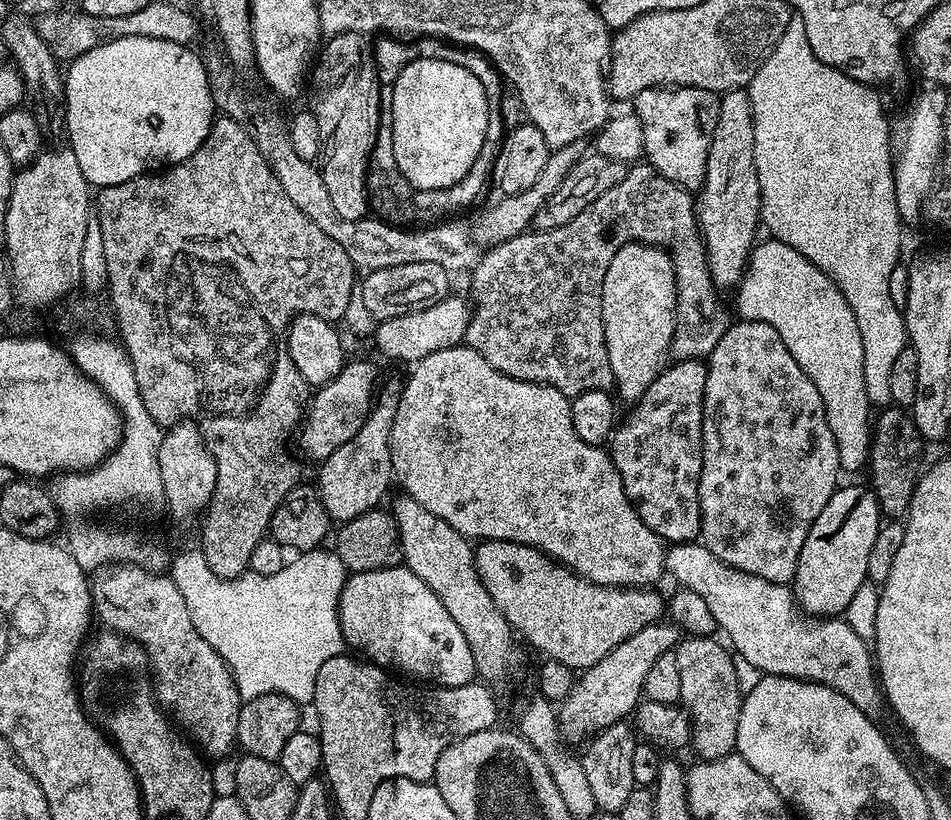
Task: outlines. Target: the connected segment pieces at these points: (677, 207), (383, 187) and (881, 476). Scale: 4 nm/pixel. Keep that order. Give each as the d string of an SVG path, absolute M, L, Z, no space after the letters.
M640 162L629 167L628 173L622 178L622 182L618 182L618 186L610 186L610 190L606 190L606 194L594 198L594 202L590 202L586 206L586 210L582 210L582 214L578 214L578 218L570 218L570 222L566 222L566 226L554 226L550 230L529 230L501 244L491 245L481 255L476 267L470 272L470 277L472 276L470 303L473 310L470 322L466 326L464 344L469 348L478 350L478 354L482 354L482 358L486 358L486 362L490 362L490 366L494 366L494 370L498 370L510 378L529 380L535 384L549 384L557 388L563 396L569 398L590 390L608 392L613 387L613 382L610 358L606 354L606 338L604 337L604 323L602 322L602 282L606 270L610 266L610 258L614 258L614 254L618 254L618 250L622 250L622 246L627 244L655 244L656 247L667 251L676 268L677 318L676 332L672 335L671 359L673 361L699 360L708 357L714 350L714 346L718 346L724 331L728 329L730 317L728 317L727 310L724 309L723 302L720 301L721 293L718 291L716 283L713 282L708 269L708 251L705 250L704 238L700 235L700 223L696 221L696 200L689 189L670 182L670 178L658 174L658 170L654 170L651 164L647 162Z
M384 34L377 40L380 41L375 41L374 55L376 58L376 73L381 85L391 86L398 78L398 74L410 62L421 60L422 58L434 58L442 62L454 62L454 66L462 66L466 70L470 70L470 74L474 74L474 78L478 78L478 82L482 82L482 86L486 90L488 121L486 122L486 138L482 142L482 150L478 150L478 158L474 158L474 166L470 166L470 170L463 178L458 178L458 182L454 182L454 186L443 188L442 190L422 190L417 188L411 193L413 196L408 200L410 186L394 162L391 127L381 127L376 136L376 145L370 157L371 167L368 169L368 177L366 178L369 209L379 219L389 222L404 222L414 219L415 216L420 219L417 220L420 222L443 221L447 217L444 216L447 212L460 212L463 208L470 207L483 194L484 187L489 187L492 179L492 167L498 158L498 150L502 146L506 135L504 112L500 109L500 99L504 96L505 85L502 83L502 77L497 72L495 64L483 52L477 52L474 48L457 46L434 36L397 38L392 34Z
M896 406L883 409L880 417L875 417L872 430L872 452L868 456L867 471L872 471L870 487L876 496L881 513L888 518L905 515L916 489L916 481L921 475L920 451L926 447L911 415Z

